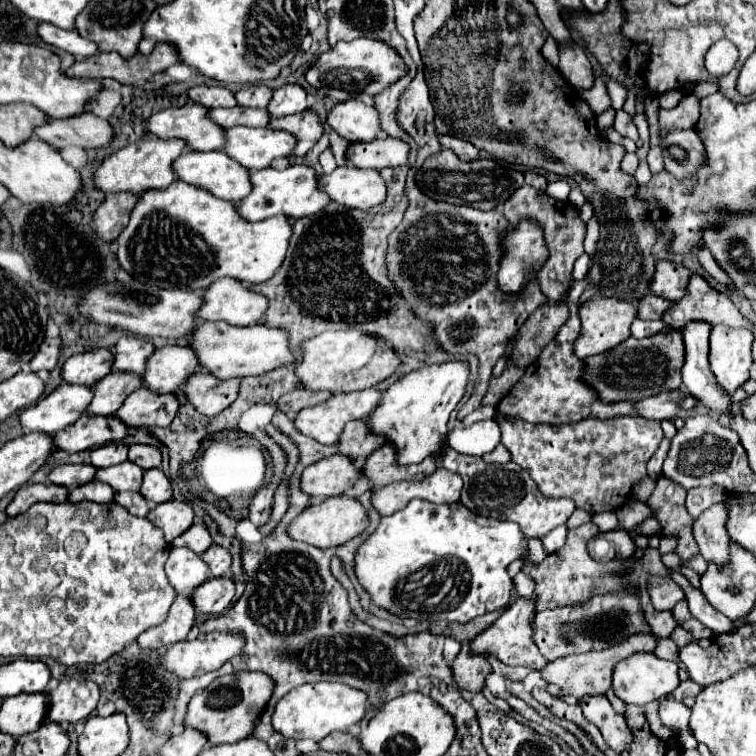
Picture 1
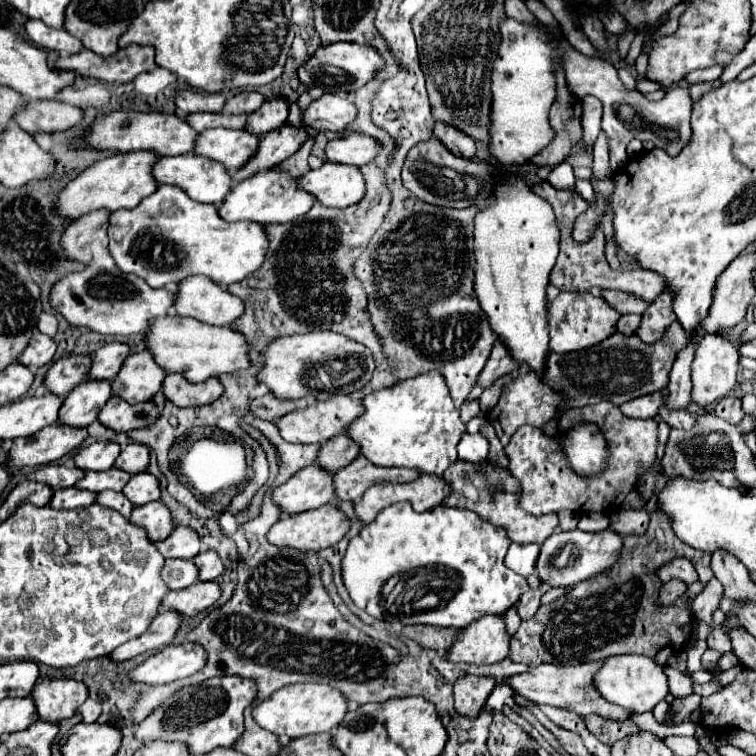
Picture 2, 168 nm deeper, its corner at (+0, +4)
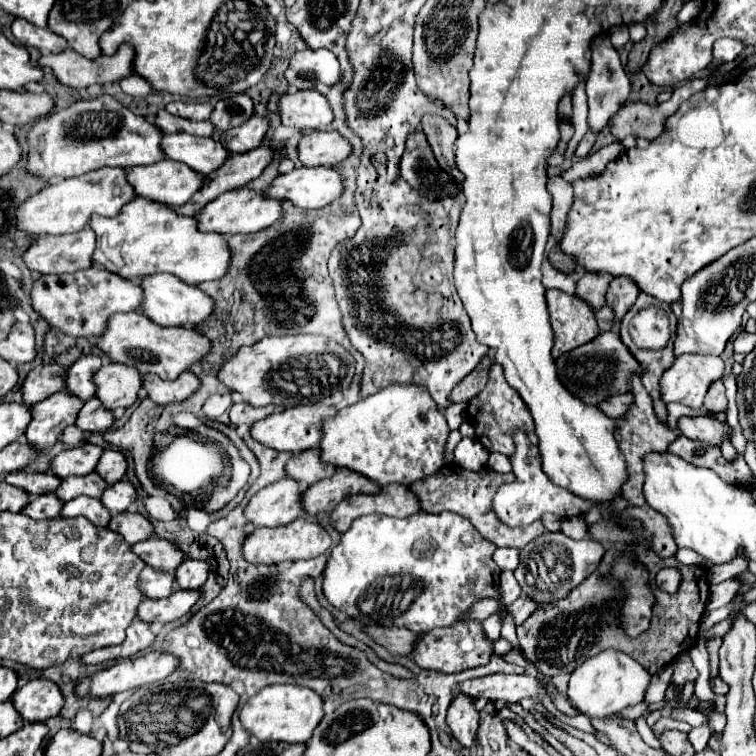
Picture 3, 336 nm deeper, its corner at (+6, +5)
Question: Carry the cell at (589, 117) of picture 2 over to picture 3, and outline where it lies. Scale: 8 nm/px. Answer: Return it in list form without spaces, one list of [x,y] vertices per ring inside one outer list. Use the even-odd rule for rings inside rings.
[[[599,35],[593,41],[593,69],[587,79],[587,97],[589,97],[589,127],[599,133],[605,125],[609,125],[611,117],[617,113],[619,105],[627,101],[627,95],[631,91],[631,79],[627,71],[623,69],[623,63],[619,59],[619,53],[613,49],[611,41],[607,41],[607,35]]]

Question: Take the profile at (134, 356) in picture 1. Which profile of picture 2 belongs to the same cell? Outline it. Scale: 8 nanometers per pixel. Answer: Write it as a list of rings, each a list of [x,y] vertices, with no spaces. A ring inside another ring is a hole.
[[[111,342],[101,346],[95,352],[93,366],[89,370],[89,378],[93,380],[113,380],[117,376],[117,370],[121,370],[125,358],[131,354],[131,348],[121,342]]]

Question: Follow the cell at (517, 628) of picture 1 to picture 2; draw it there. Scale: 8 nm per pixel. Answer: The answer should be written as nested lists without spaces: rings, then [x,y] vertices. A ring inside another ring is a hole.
[[[489,614],[461,630],[449,648],[449,660],[467,664],[495,664],[509,656],[509,642],[511,636],[507,634],[503,616]]]

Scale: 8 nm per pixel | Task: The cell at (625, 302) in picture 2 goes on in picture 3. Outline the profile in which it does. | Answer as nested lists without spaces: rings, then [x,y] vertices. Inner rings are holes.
[[[586,272],[575,287],[575,295],[587,301],[591,307],[603,307],[608,285],[613,277],[609,274],[599,275]]]

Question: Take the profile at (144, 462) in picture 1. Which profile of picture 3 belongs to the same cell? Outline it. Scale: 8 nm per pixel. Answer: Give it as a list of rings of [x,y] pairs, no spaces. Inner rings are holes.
[[[103,449],[103,455],[101,455],[95,471],[99,473],[99,477],[103,477],[111,485],[111,483],[117,483],[123,479],[123,475],[127,471],[127,461],[119,451]]]

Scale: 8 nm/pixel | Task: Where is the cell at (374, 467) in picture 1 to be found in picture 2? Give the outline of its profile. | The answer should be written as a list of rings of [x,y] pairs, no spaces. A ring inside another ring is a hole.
[[[359,456],[349,466],[335,472],[337,498],[357,502],[369,486],[381,484],[381,482],[395,482],[397,478],[399,478],[397,468],[381,470],[381,466],[373,466],[373,462],[365,462],[365,458]]]

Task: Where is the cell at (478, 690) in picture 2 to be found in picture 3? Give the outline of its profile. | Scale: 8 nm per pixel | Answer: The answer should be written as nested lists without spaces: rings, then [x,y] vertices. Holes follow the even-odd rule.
[[[457,693],[457,699],[451,703],[447,713],[447,725],[451,735],[463,745],[471,747],[475,743],[475,733],[479,727],[479,711],[473,707],[473,699]]]

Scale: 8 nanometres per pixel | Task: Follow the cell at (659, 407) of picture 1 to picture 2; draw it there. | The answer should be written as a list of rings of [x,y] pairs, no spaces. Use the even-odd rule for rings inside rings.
[[[653,392],[647,396],[635,398],[631,402],[625,402],[619,408],[631,418],[655,418],[661,406],[663,406],[663,392]]]

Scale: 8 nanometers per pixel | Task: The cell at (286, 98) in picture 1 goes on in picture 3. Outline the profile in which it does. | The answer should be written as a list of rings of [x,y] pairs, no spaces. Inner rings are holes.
[[[253,115],[243,125],[233,127],[225,133],[225,145],[227,145],[227,149],[231,149],[231,155],[247,153],[261,145],[261,139],[263,139],[267,127],[269,127],[267,117]]]

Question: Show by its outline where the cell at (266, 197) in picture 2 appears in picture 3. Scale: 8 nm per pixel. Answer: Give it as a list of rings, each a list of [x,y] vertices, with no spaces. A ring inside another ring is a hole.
[[[249,187],[233,189],[219,195],[215,201],[207,203],[197,213],[197,225],[203,233],[221,233],[221,235],[237,235],[237,233],[257,233],[281,217],[281,201],[269,201],[263,193],[255,193]]]

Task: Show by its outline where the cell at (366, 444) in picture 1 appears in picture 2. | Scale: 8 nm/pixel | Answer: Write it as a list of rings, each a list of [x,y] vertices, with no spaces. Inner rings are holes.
[[[341,432],[321,446],[319,464],[325,470],[337,472],[337,470],[345,468],[349,462],[353,462],[357,456],[359,456],[357,446],[353,446],[353,442],[349,442],[349,438],[345,438],[345,432]]]

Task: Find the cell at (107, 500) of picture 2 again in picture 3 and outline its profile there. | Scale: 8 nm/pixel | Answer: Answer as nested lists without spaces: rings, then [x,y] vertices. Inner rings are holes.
[[[77,497],[63,505],[63,513],[61,513],[63,519],[71,519],[71,517],[79,517],[79,515],[87,517],[93,525],[99,525],[99,527],[107,527],[107,523],[111,519],[111,513],[101,505],[101,501],[97,501],[93,497]]]

